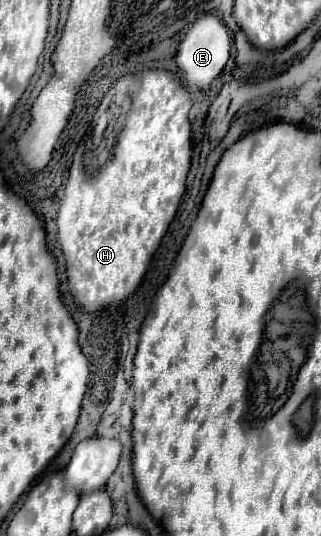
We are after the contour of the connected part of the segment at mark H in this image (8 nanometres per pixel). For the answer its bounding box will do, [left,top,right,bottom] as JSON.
[58,70,192,312]

